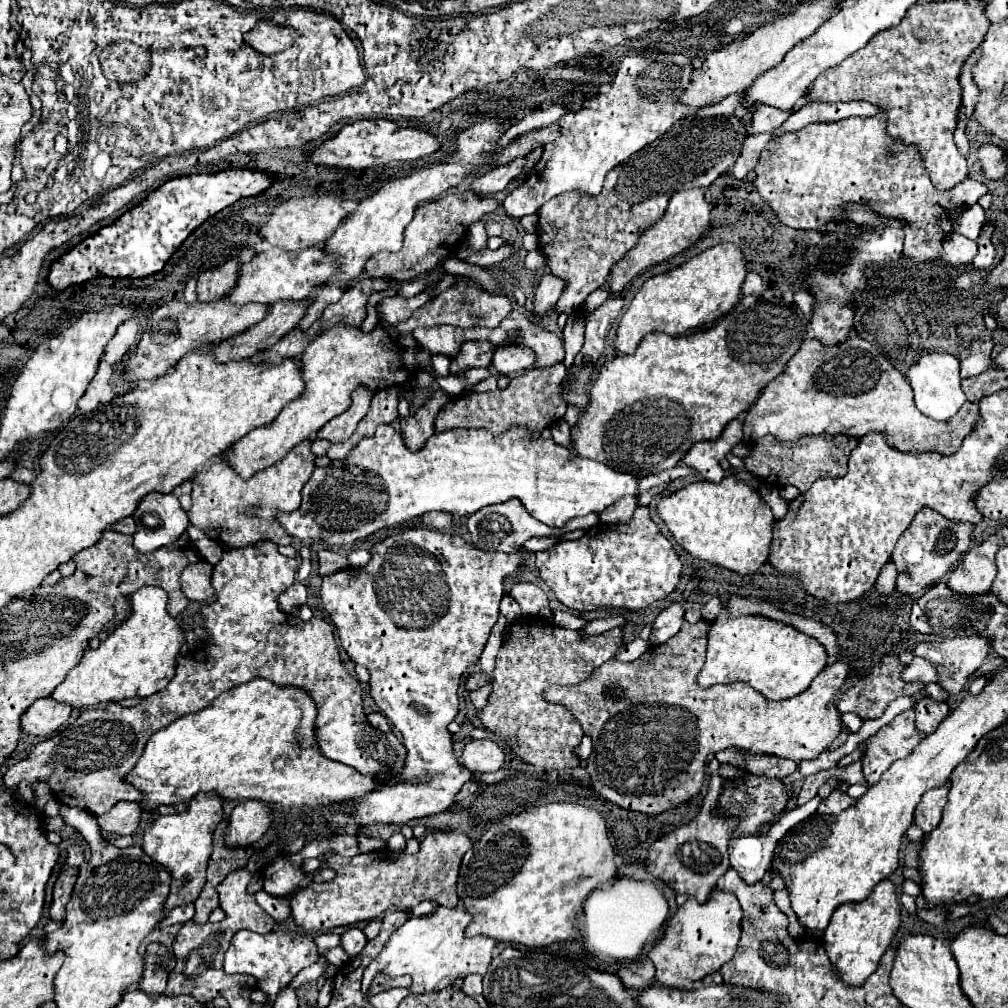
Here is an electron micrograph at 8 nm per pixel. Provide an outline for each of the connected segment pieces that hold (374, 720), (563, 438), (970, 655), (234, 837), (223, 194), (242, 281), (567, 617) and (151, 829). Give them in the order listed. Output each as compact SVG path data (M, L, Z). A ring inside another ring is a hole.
M372 712L372 714L368 714L368 722L370 722L374 728L382 730L382 732L388 732L388 730L390 730L390 722L388 722L388 718L386 718L384 714L380 714L380 712Z
M563 418L551 424L550 430L552 432L553 440L557 444L570 448L571 446L570 426Z
M968 636L952 640L930 640L920 642L914 648L914 656L930 660L938 670L940 686L948 694L958 694L968 678L982 666L988 656L990 638Z
M252 800L240 802L230 816L226 830L226 844L238 848L258 842L270 828L272 820L274 820L272 810L264 802L252 802Z
M224 170L216 174L196 174L168 180L148 194L144 202L124 212L114 224L104 226L94 236L88 236L54 262L50 266L48 282L52 288L64 290L98 276L146 278L156 274L202 222L242 198L266 192L274 180L276 176L266 174L264 170Z
M312 246L308 250L298 250L298 252L284 252L280 248L268 248L254 256L250 262L240 266L240 276L236 280L236 286L230 292L230 302L232 304L248 304L248 302L260 302L260 304L274 304L278 300L304 300L312 286L324 284L328 276L336 272L334 260L324 254L322 248Z
M556 612L554 614L554 624L556 626L562 626L562 628L574 628L574 630L580 630L584 624L586 624L586 620L584 618L578 618L578 616L572 616L572 614L568 614L568 612Z
M198 794L184 814L172 816L158 816L154 822L144 830L142 836L142 850L152 860L168 868L172 874L170 894L164 902L164 910L172 910L176 906L192 904L200 896L204 882L206 882L206 864L212 854L212 834L222 820L222 800L216 794Z

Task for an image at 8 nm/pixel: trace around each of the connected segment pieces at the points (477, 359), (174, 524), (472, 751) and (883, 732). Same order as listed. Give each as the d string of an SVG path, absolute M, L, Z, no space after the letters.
M464 342L464 346L460 346L460 352L452 356L450 374L456 376L470 368L488 368L492 364L494 350L496 346L492 346L490 342Z
M148 494L140 502L134 520L134 548L140 552L152 552L176 542L188 526L188 516L172 494Z
M472 740L464 746L460 764L470 772L496 772L504 764L504 752L492 740Z
M914 710L898 714L890 724L880 728L868 742L860 758L866 782L874 784L890 768L892 762L912 754L912 750L926 738L914 724Z

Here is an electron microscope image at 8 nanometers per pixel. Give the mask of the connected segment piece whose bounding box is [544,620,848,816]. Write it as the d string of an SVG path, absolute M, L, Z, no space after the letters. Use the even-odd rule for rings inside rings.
M704 620L684 624L676 636L662 646L652 646L634 662L624 664L618 660L608 660L604 666L596 668L596 674L592 674L588 682L560 688L550 686L544 690L544 698L568 708L580 722L584 734L594 740L592 756L586 760L586 772L590 774L592 788L602 798L626 810L656 816L666 810L674 810L700 794L704 784L704 760L708 754L716 754L726 748L740 748L740 752L752 756L770 754L800 762L816 758L840 734L840 712L832 700L848 676L848 664L834 662L812 680L812 686L804 690L804 694L784 702L768 702L762 694L742 682L728 686L720 684L704 690L696 684L696 676L704 664L708 628L710 626ZM608 686L624 690L624 698L608 698L608 694L604 694Z

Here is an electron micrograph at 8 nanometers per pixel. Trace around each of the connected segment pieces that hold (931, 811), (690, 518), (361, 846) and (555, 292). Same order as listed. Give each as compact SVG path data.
M942 786L942 788L936 788L936 790L928 790L922 796L922 800L920 800L920 804L916 806L916 812L914 812L914 822L924 832L930 832L940 824L942 810L946 806L946 796L948 796L948 786Z
M732 474L718 484L706 480L688 484L676 494L662 498L656 512L680 548L712 566L746 576L754 574L768 558L774 516L770 508L762 504L760 494L744 482L736 482Z
M360 836L358 838L358 850L360 852L370 852L370 850L378 850L384 848L386 842L382 838L368 838L368 836Z
M546 274L540 278L540 282L536 286L536 296L534 296L534 308L536 308L538 318L542 318L546 312L550 312L556 306L564 288L566 288L566 280L558 278L558 276Z

